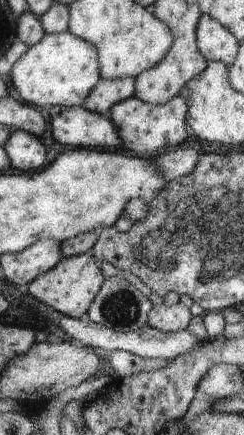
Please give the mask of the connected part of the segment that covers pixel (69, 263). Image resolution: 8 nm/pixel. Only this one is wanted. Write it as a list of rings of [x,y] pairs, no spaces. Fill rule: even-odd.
[[[86,252],[80,255],[65,257],[47,273],[41,274],[35,280],[32,280],[27,286],[29,296],[37,298],[41,304],[53,308],[58,313],[81,319],[85,317],[92,302],[96,300],[99,288],[103,285],[103,273],[100,269],[100,263],[90,253]]]

